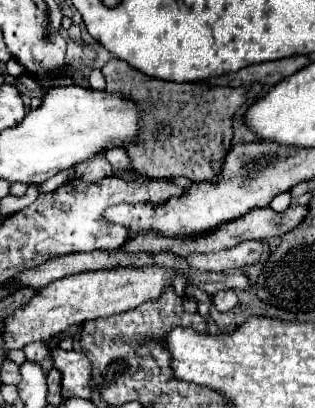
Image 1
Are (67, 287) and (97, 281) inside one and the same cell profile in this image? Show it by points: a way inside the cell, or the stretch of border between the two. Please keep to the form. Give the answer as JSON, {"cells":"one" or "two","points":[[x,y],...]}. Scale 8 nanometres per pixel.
{"cells":"one","points":[[68,286]]}

